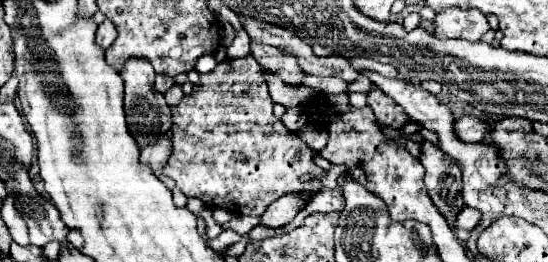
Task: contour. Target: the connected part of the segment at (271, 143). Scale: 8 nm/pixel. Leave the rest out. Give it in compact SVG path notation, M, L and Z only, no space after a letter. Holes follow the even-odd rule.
M253 56L245 59L227 59L219 63L211 72L201 75L199 87L195 87L191 97L183 97L173 113L173 153L163 169L163 175L171 177L177 187L187 197L199 197L205 205L223 207L235 215L251 215L259 217L267 205L275 199L293 193L295 189L305 189L313 195L323 189L321 177L325 171L315 165L315 151L307 147L299 135L293 135L283 127L283 123L273 115L273 101L267 91L267 83L263 79L261 67ZM309 173L311 179L301 181L301 176Z

